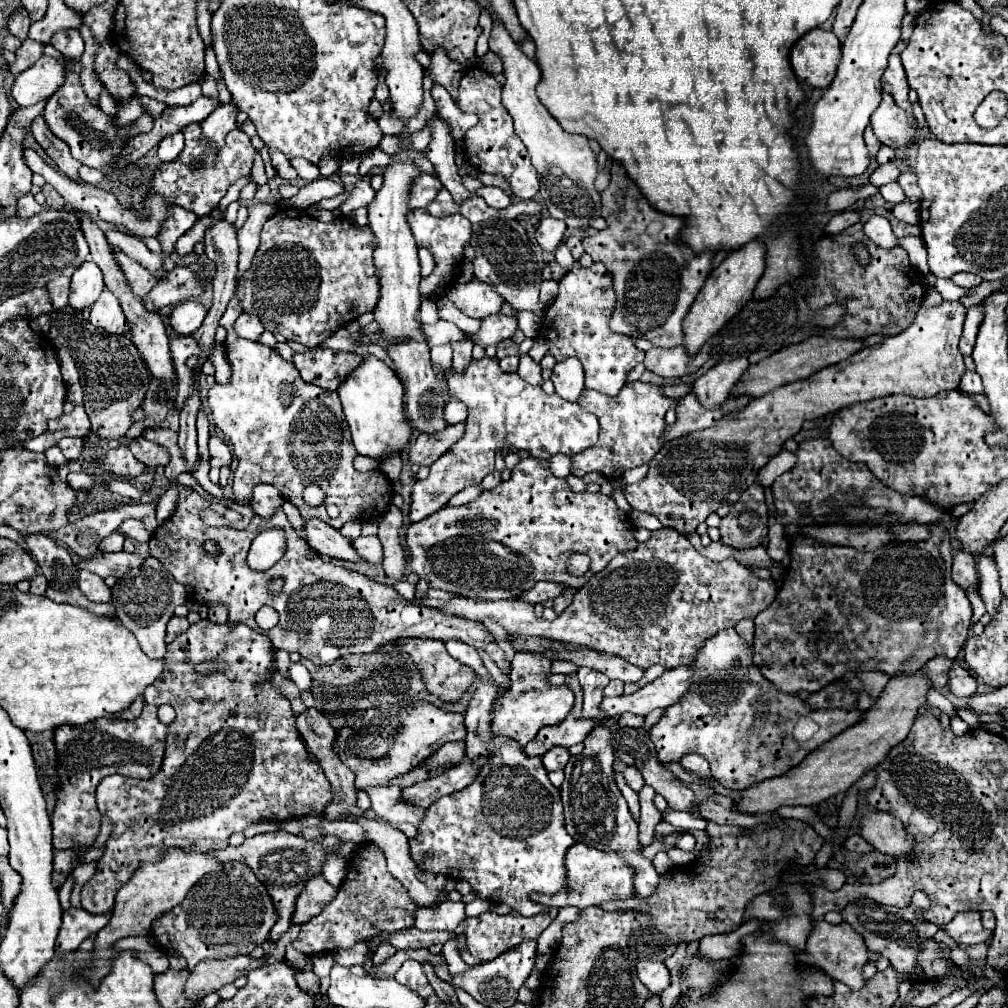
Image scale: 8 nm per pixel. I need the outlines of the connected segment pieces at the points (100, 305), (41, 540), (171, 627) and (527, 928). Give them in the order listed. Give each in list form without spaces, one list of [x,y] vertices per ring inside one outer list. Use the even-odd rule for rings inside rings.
[[[103,289],[97,303],[91,307],[91,325],[105,329],[107,333],[123,333],[125,331],[125,315],[111,291]]]
[[[35,533],[35,535],[25,535],[27,543],[29,543],[29,549],[31,549],[31,555],[33,559],[37,559],[43,575],[47,577],[49,585],[47,585],[47,591],[45,591],[45,597],[49,597],[51,601],[55,603],[67,603],[67,605],[75,605],[75,607],[83,607],[87,611],[91,611],[93,615],[103,615],[103,617],[115,617],[115,607],[111,603],[91,603],[81,591],[79,591],[79,585],[77,585],[77,575],[79,575],[79,569],[75,567],[71,555],[67,553],[67,549],[59,547],[53,539],[41,535],[41,533]]]
[[[171,617],[169,623],[167,623],[167,635],[165,635],[165,641],[171,643],[177,635],[181,635],[183,631],[187,631],[189,627],[189,621],[185,617]]]
[[[487,911],[487,913],[477,915],[477,917],[465,917],[463,923],[465,923],[467,949],[471,951],[471,955],[479,957],[481,961],[491,961],[491,959],[499,957],[501,953],[505,953],[507,949],[523,943],[523,939],[537,939],[553,923],[553,919],[549,917],[549,913],[523,917],[517,911],[511,911],[507,915],[495,915],[495,913]]]

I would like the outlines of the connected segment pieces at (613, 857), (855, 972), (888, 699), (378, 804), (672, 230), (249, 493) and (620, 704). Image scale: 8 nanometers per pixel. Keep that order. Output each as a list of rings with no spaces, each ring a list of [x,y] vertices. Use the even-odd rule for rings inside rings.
[[[575,843],[567,849],[567,891],[561,895],[531,895],[531,899],[535,899],[535,903],[559,909],[567,905],[585,909],[611,899],[629,899],[633,895],[633,873],[635,871],[627,867],[617,853],[603,853],[583,843]]]
[[[817,921],[807,939],[807,953],[801,953],[799,959],[821,967],[835,981],[845,983],[849,989],[861,989],[865,985],[863,967],[869,963],[869,949],[863,943],[863,937],[849,923],[829,925],[825,921]]]
[[[925,667],[919,669],[915,675],[893,675],[883,689],[877,705],[869,709],[857,725],[845,729],[843,733],[823,743],[823,747],[811,751],[811,755],[807,755],[801,765],[793,767],[785,775],[765,779],[763,783],[741,791],[741,797],[735,801],[735,809],[749,815],[763,815],[773,813],[783,805],[815,807],[825,799],[847,791],[865,775],[865,771],[873,769],[887,755],[887,751],[891,751],[891,747],[899,745],[907,737],[915,715],[927,701],[929,689],[933,689],[933,683],[927,679]]]
[[[367,787],[363,791],[369,795],[371,807],[375,809],[375,813],[385,821],[391,821],[391,823],[407,821],[407,823],[419,825],[425,815],[425,811],[415,805],[397,803],[401,795],[399,787]]]
[[[619,163],[611,167],[611,183],[603,191],[603,211],[599,215],[607,221],[607,229],[583,239],[583,247],[595,263],[603,263],[611,271],[617,295],[611,331],[647,339],[653,347],[671,349],[681,345],[683,317],[707,279],[713,253],[695,255],[683,245],[677,239],[683,219],[651,209]]]
[[[235,295],[229,301],[227,311],[221,317],[221,325],[227,329],[225,353],[227,353],[227,361],[233,369],[233,377],[231,377],[229,385],[215,383],[209,389],[209,407],[211,407],[213,421],[225,433],[225,437],[229,437],[229,441],[233,443],[233,451],[239,459],[239,467],[233,477],[233,493],[235,493],[237,503],[239,505],[249,503],[253,497],[253,487],[259,483],[269,483],[269,485],[275,485],[283,493],[283,497],[301,511],[301,517],[305,521],[315,517],[333,529],[341,529],[343,523],[347,523],[347,521],[371,523],[371,521],[377,521],[379,517],[383,517],[383,511],[387,511],[391,497],[393,497],[391,481],[381,471],[379,473],[355,471],[353,459],[357,457],[357,451],[351,443],[351,433],[349,433],[341,403],[339,403],[339,395],[335,391],[331,393],[317,385],[305,383],[299,377],[299,371],[295,369],[295,365],[291,361],[285,361],[275,349],[263,347],[257,341],[241,339],[233,329],[233,323],[241,313],[243,313],[243,307],[239,307],[239,297]],[[307,485],[319,485],[325,491],[323,505],[309,507],[303,501],[303,489]],[[331,503],[335,503],[341,511],[341,515],[337,519],[331,519],[327,514],[327,506]]]
[[[691,667],[669,669],[661,677],[657,677],[655,681],[647,683],[645,687],[641,687],[639,691],[635,691],[631,695],[603,699],[603,703],[599,707],[603,711],[607,711],[607,715],[611,719],[617,719],[625,711],[645,717],[647,713],[651,713],[659,707],[663,709],[663,707],[669,707],[675,701],[679,701],[691,685],[691,675],[693,675]]]

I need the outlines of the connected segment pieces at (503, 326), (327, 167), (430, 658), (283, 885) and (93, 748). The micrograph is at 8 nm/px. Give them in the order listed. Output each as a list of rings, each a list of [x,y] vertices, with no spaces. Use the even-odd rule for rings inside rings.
[[[495,313],[495,315],[489,315],[487,319],[483,319],[479,333],[471,335],[471,341],[475,345],[489,347],[489,345],[497,345],[503,339],[513,337],[515,331],[517,331],[517,317],[507,317],[503,313]]]
[[[327,157],[327,159],[321,159],[317,163],[317,167],[321,171],[321,177],[331,177],[335,173],[335,169],[339,169],[339,163],[333,157]]]
[[[397,639],[393,645],[397,645],[401,651],[405,651],[413,663],[417,665],[425,687],[429,693],[437,695],[439,699],[443,699],[445,703],[457,703],[461,699],[461,695],[469,689],[469,685],[475,681],[475,671],[467,665],[461,665],[459,661],[455,661],[447,649],[443,641],[435,641],[435,639]]]
[[[275,831],[275,833],[263,833],[255,835],[251,839],[245,839],[245,843],[238,847],[228,846],[225,849],[213,849],[213,855],[220,861],[241,861],[247,863],[257,879],[267,887],[269,895],[273,897],[273,905],[279,911],[279,921],[271,929],[271,939],[279,939],[283,931],[291,925],[291,915],[295,911],[295,899],[299,897],[303,885],[321,873],[323,863],[327,861],[327,855],[323,851],[321,839],[301,839],[287,831]]]
[[[145,705],[141,717],[135,721],[95,719],[95,723],[85,723],[83,727],[59,727],[59,731],[53,733],[57,749],[55,767],[59,775],[57,805],[51,813],[52,844],[55,849],[93,845],[101,825],[101,813],[95,803],[97,785],[103,777],[115,773],[133,779],[151,779],[163,763],[165,735],[167,725],[159,723],[155,705]]]

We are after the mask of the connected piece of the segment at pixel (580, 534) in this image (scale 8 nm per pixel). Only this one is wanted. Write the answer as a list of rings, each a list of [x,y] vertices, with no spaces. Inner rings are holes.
[[[527,457],[527,459],[521,459],[517,463],[517,467],[513,469],[511,473],[511,479],[509,481],[503,481],[499,483],[495,489],[491,491],[483,491],[475,501],[467,503],[467,505],[461,505],[461,507],[443,507],[441,511],[433,513],[431,517],[419,521],[419,523],[411,523],[409,529],[407,529],[407,547],[411,551],[411,559],[409,559],[409,567],[429,583],[431,589],[443,589],[443,591],[451,591],[451,593],[457,593],[457,595],[463,595],[463,597],[469,597],[469,599],[519,599],[519,595],[523,595],[523,591],[529,591],[537,581],[555,581],[555,583],[565,583],[569,587],[583,587],[591,575],[599,573],[603,567],[607,567],[607,563],[617,555],[617,553],[623,553],[623,551],[633,551],[637,547],[637,539],[633,537],[633,525],[629,521],[629,515],[623,513],[617,503],[603,495],[603,493],[575,493],[571,491],[571,487],[567,485],[565,479],[559,479],[551,473],[549,469],[549,461],[547,459],[535,459],[535,457]],[[573,553],[585,553],[591,557],[591,569],[589,573],[585,573],[583,577],[573,577],[567,573],[567,559],[573,555]]]

